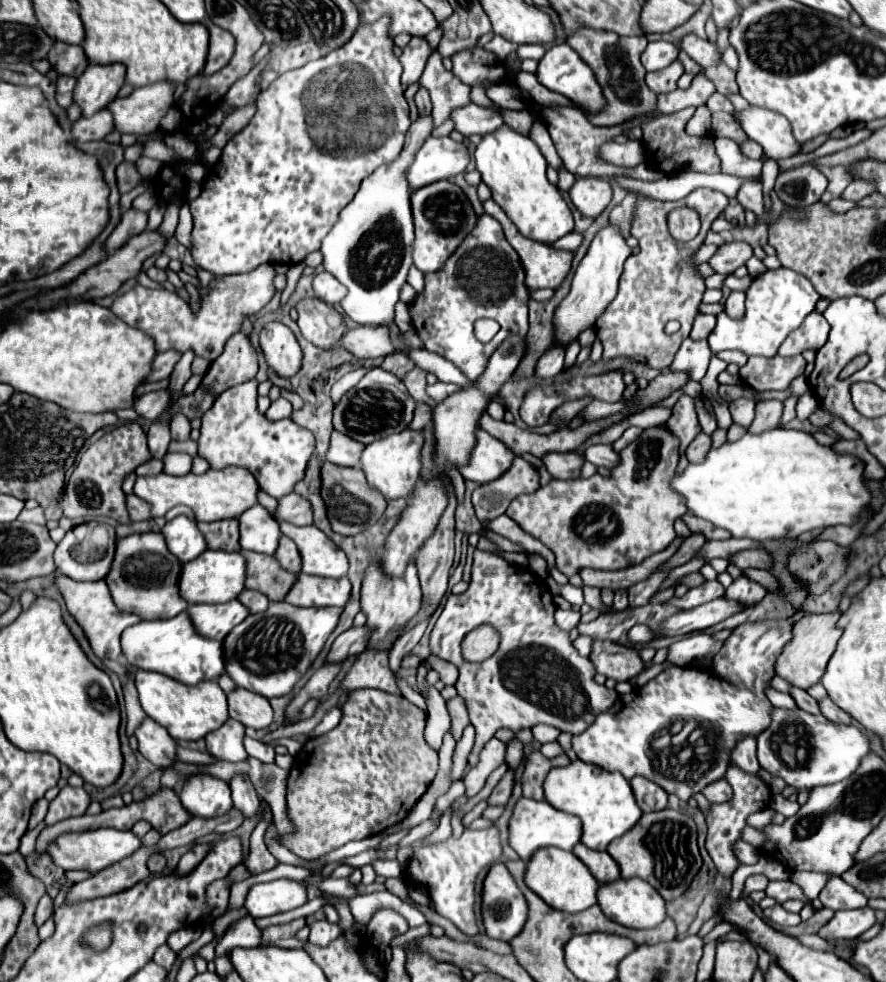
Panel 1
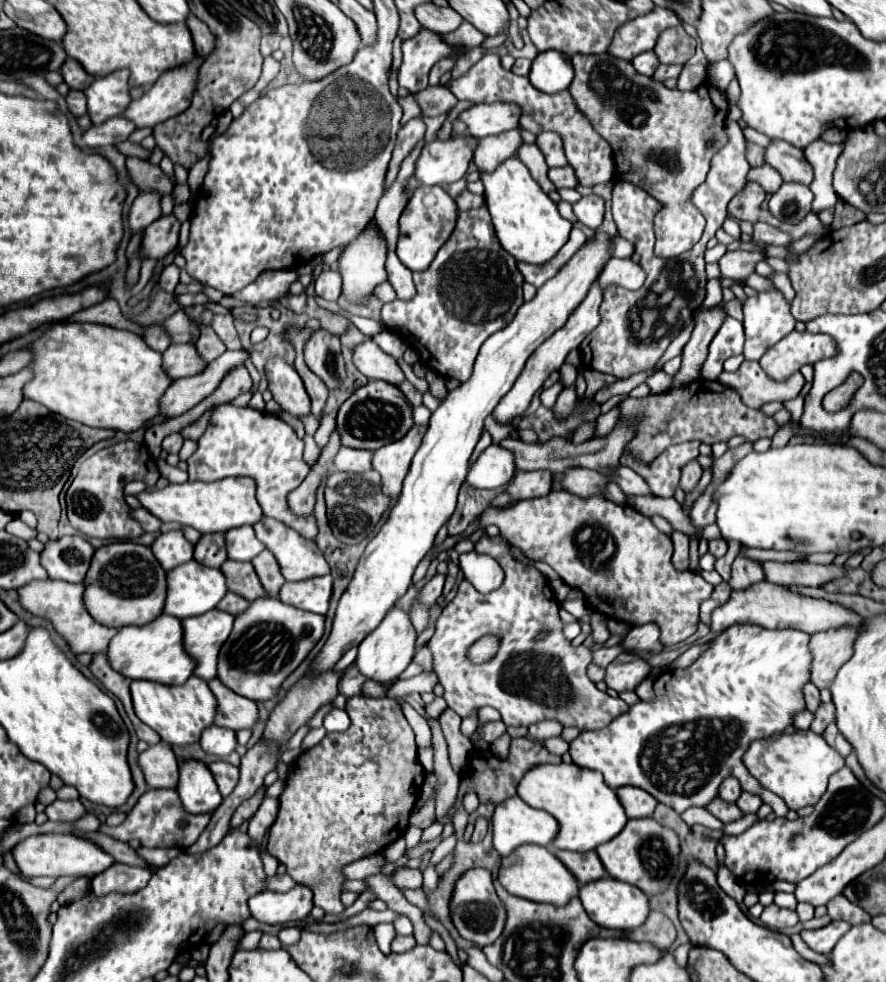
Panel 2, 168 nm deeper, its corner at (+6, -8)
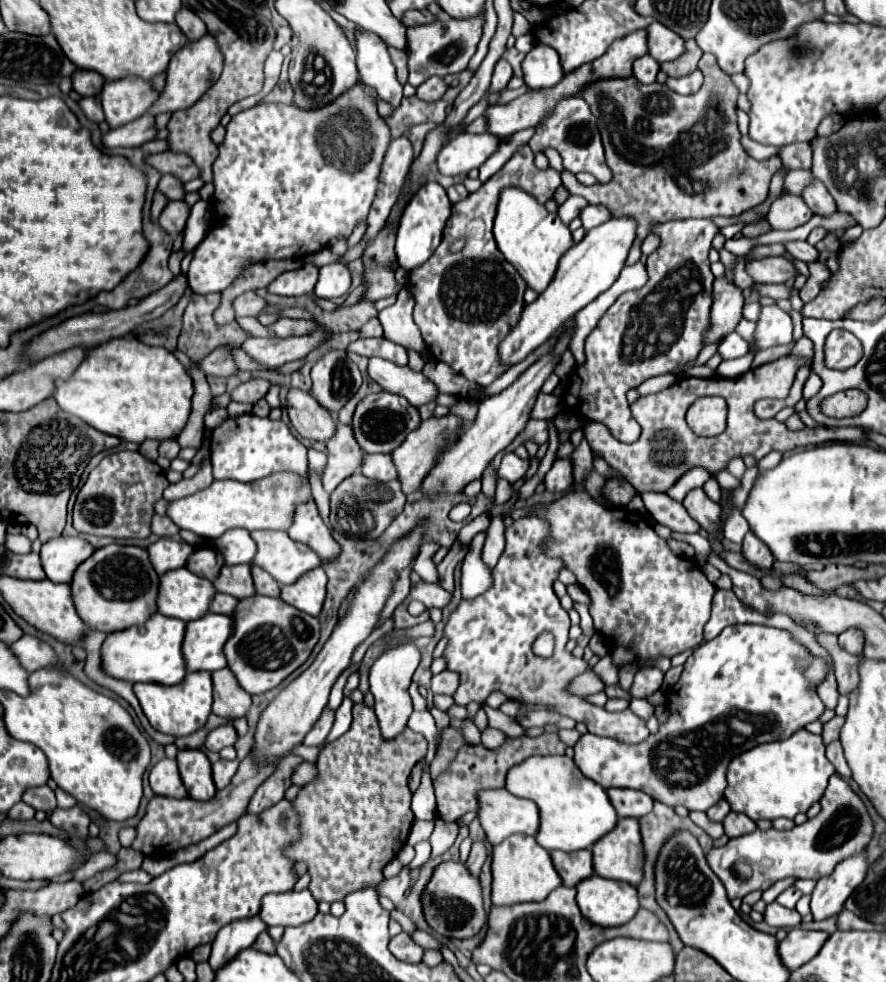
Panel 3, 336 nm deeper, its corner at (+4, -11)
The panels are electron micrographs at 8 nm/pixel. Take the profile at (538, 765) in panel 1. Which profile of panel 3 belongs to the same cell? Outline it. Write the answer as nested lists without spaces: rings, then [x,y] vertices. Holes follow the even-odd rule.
[[[544,733],[540,737],[506,737],[504,745],[498,749],[486,749],[482,743],[480,745],[468,745],[464,743],[456,757],[448,763],[448,767],[434,779],[434,791],[436,791],[436,811],[440,819],[444,821],[458,821],[464,813],[468,811],[478,811],[476,803],[476,793],[482,789],[500,789],[504,787],[506,771],[524,759],[532,755],[564,755],[566,745],[560,741],[558,733]]]

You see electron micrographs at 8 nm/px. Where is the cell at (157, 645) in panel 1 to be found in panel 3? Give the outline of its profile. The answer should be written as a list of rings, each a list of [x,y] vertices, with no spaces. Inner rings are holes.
[[[154,613],[142,627],[128,627],[126,631],[114,631],[106,635],[106,643],[102,643],[102,671],[114,679],[130,681],[130,683],[160,683],[160,685],[176,685],[186,677],[186,667],[182,659],[182,639],[184,639],[186,623],[180,619],[164,617]]]

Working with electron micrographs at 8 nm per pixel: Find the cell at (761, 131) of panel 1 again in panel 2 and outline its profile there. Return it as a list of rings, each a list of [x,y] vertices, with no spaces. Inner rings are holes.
[[[774,138],[764,148],[764,160],[766,164],[770,164],[772,168],[780,172],[784,182],[802,182],[802,184],[812,182],[814,174],[812,174],[812,166],[808,164],[804,156],[804,150],[794,148],[792,144],[784,140]]]

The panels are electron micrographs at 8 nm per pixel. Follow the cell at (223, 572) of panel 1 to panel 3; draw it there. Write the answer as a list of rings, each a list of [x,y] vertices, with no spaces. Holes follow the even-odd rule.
[[[186,567],[164,573],[158,591],[158,613],[182,621],[194,621],[206,615],[216,593],[208,579],[194,575]]]

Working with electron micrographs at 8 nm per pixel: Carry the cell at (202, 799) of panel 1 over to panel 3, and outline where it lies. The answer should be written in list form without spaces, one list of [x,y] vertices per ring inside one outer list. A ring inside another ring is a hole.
[[[182,749],[178,751],[176,761],[188,795],[196,801],[212,799],[216,787],[212,783],[212,767],[208,757],[200,749]]]

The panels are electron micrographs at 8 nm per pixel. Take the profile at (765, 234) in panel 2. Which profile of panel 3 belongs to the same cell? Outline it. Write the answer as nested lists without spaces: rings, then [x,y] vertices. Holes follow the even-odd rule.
[[[792,241],[792,243],[786,243],[786,249],[788,249],[788,253],[794,257],[794,259],[800,259],[800,261],[804,261],[804,263],[814,263],[814,261],[818,261],[818,251],[816,251],[816,247],[812,247],[812,245],[808,245],[806,241]]]

